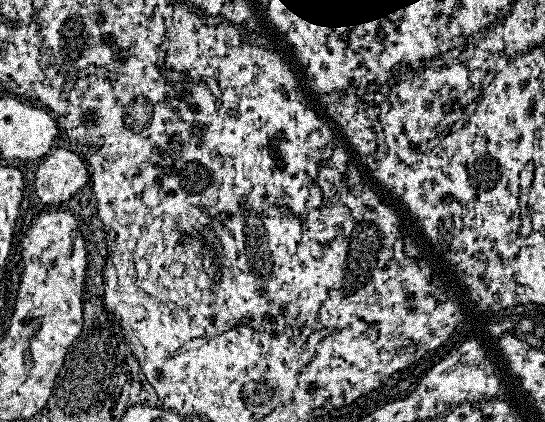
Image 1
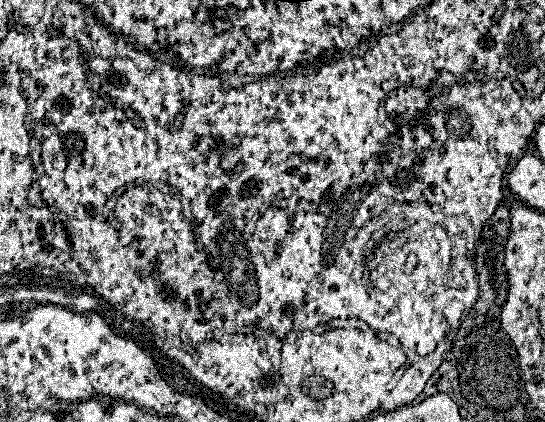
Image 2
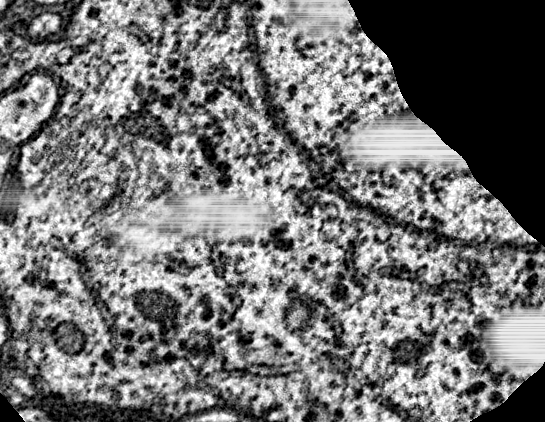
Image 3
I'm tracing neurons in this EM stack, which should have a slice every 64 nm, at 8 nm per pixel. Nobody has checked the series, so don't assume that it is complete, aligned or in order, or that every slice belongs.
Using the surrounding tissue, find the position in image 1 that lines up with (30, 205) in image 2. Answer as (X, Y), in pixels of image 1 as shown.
(526, 239)

